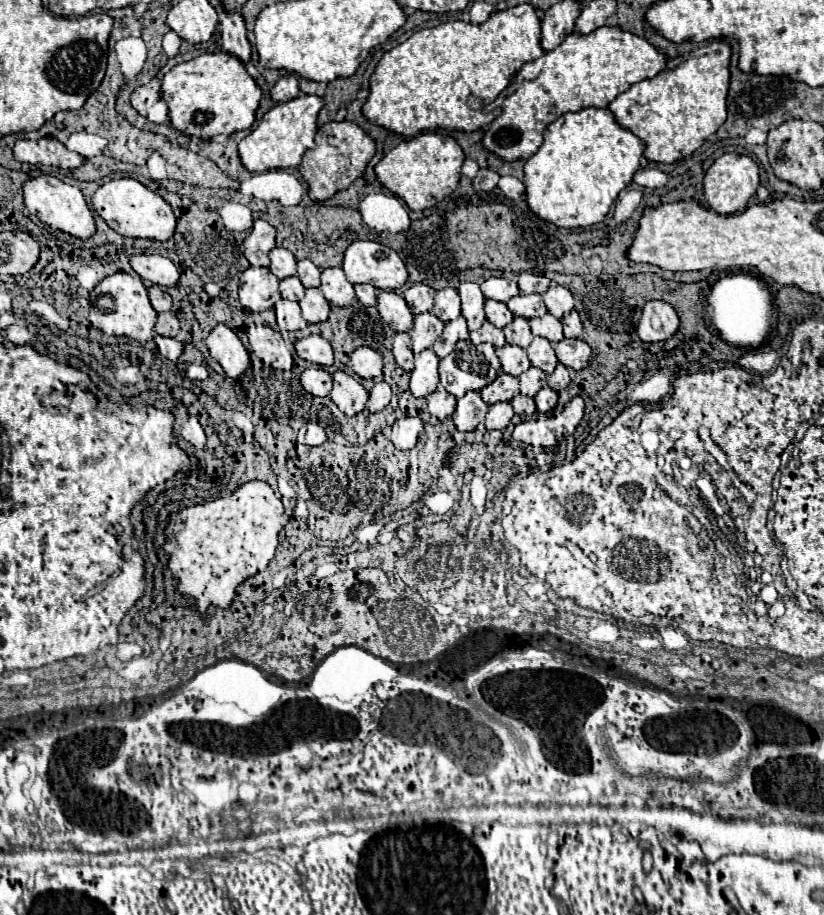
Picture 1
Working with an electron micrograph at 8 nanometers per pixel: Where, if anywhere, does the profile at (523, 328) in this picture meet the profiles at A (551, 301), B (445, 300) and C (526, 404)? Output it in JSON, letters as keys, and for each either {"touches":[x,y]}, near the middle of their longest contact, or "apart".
{"A":"apart","B":"apart","C":"apart"}

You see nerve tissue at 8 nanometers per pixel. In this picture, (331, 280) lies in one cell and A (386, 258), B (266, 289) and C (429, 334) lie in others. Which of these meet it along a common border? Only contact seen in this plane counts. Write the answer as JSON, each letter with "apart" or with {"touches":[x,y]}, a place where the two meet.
{"A":{"touches":[346,277]},"B":"apart","C":"apart"}

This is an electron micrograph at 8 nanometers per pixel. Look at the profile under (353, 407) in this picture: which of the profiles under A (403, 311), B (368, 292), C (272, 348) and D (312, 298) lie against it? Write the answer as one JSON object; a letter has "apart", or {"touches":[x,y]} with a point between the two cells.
{"A":"apart","B":"apart","C":"apart","D":"apart"}

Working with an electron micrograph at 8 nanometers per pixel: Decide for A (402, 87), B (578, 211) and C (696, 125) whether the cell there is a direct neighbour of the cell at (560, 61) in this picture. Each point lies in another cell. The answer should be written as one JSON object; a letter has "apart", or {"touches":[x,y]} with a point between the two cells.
{"A":{"touches":[509,85]},"B":{"touches":[555,120]},"C":{"touches":[639,81]}}

